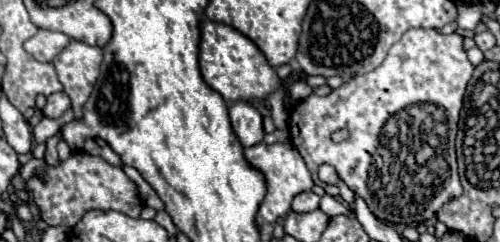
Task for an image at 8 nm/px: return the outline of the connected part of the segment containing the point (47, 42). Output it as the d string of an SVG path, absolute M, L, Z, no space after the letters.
M38 29L34 37L30 37L24 43L24 49L40 63L50 63L72 39L64 33L58 31L48 31L48 29Z

